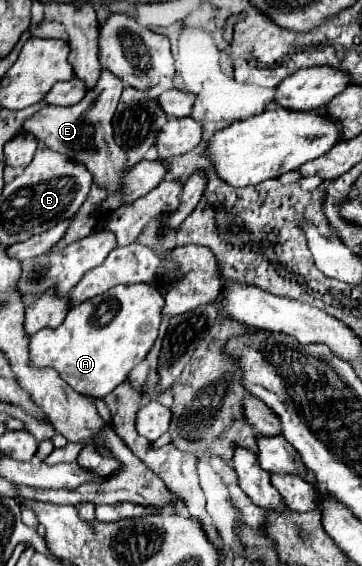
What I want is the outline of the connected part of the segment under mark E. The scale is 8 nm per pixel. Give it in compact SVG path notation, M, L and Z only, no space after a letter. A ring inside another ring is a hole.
M109 70L101 74L101 82L97 82L97 90L87 94L75 106L43 106L33 118L23 122L23 132L31 134L39 144L69 156L71 160L83 164L95 178L99 186L105 186L109 194L119 190L119 184L125 178L125 152L113 140L113 114L123 90L123 82L115 78Z

